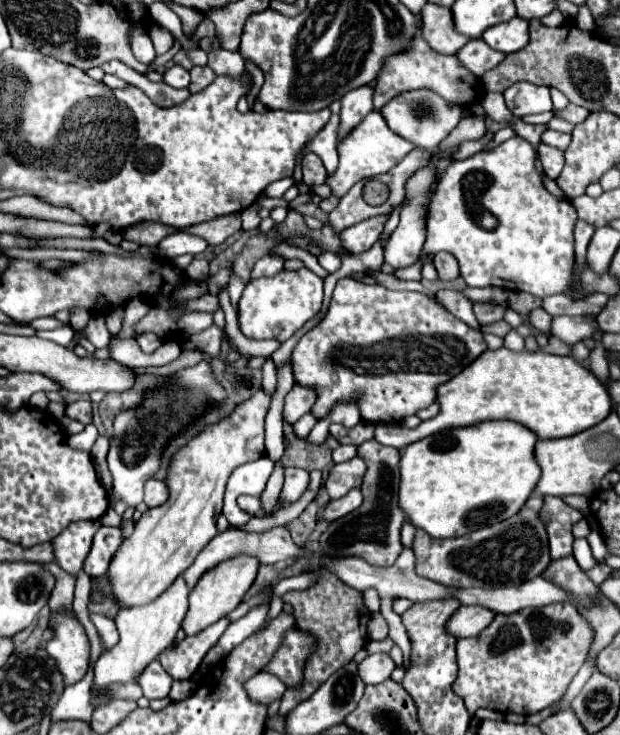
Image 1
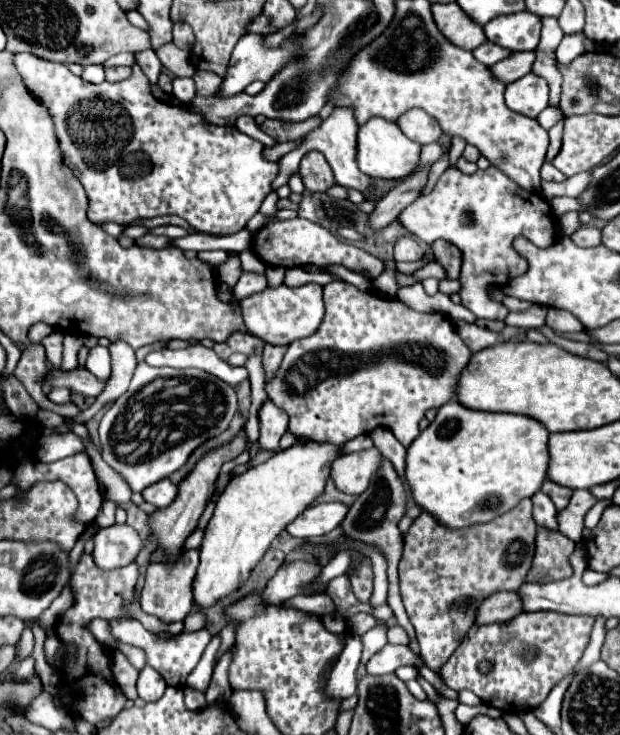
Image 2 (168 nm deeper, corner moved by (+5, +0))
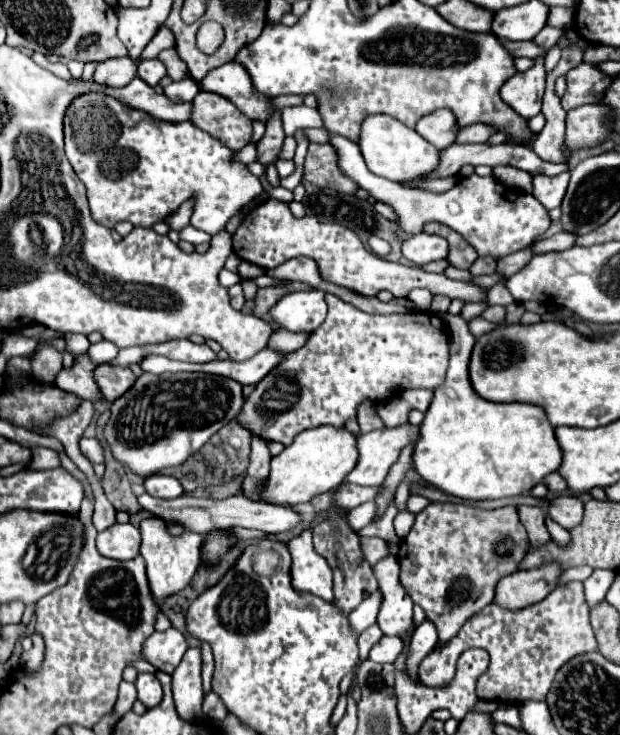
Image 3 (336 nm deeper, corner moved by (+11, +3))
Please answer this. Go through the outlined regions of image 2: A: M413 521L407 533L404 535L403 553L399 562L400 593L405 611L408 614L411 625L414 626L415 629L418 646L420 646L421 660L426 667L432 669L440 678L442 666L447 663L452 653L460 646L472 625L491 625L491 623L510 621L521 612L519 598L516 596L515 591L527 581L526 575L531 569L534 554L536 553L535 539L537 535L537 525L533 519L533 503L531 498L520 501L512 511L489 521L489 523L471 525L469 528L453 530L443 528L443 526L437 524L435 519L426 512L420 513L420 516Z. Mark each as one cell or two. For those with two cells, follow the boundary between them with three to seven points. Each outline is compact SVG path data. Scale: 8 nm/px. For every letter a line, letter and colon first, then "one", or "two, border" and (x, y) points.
A: two, border (514, 592), (496, 591), (490, 594), (474, 610), (474, 624)

